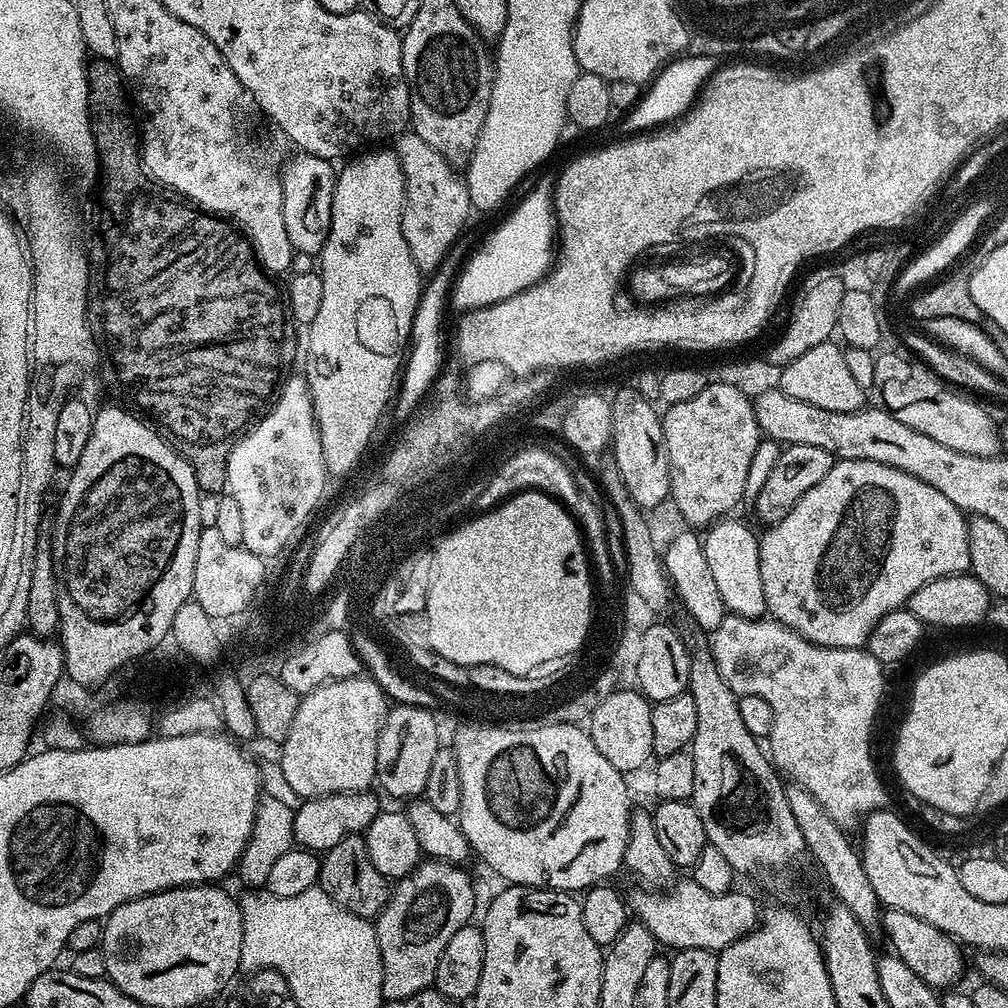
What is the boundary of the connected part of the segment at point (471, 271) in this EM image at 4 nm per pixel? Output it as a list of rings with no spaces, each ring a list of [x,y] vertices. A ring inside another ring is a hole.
[[[542,177],[510,216],[485,238],[455,277],[450,295],[453,308],[455,306],[458,312],[483,309],[528,289],[547,276],[554,262],[558,230],[554,189],[553,177]]]

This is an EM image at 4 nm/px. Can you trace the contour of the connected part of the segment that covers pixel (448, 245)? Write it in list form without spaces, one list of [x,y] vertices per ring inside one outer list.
[[[405,130],[395,137],[394,151],[398,162],[402,166],[404,175],[404,209],[402,210],[402,238],[406,238],[406,246],[410,246],[410,258],[418,266],[422,274],[435,272],[446,254],[453,248],[455,242],[461,239],[460,231],[464,228],[464,223],[468,220],[468,215],[473,215],[474,209],[470,202],[468,186],[463,175],[460,176],[457,169],[434,146],[428,142],[422,142],[418,134],[411,130]]]

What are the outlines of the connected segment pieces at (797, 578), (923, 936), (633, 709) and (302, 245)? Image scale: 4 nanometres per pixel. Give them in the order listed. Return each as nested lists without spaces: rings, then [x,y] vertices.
[[[836,460],[830,474],[814,486],[814,490],[806,490],[802,498],[782,518],[782,522],[765,527],[760,541],[760,565],[762,566],[762,590],[764,591],[764,606],[770,613],[771,619],[784,624],[790,630],[806,638],[811,644],[826,646],[827,648],[864,648],[868,642],[868,635],[878,626],[878,622],[895,608],[905,607],[914,590],[922,590],[926,582],[934,582],[943,576],[954,576],[967,573],[970,569],[970,538],[968,537],[968,520],[965,513],[960,511],[946,494],[934,490],[934,486],[926,486],[918,478],[906,474],[902,470],[894,470],[885,464],[870,462],[869,460]]]
[[[884,908],[882,912],[882,932],[888,935],[888,940],[892,943],[891,951],[922,982],[926,982],[931,988],[937,990],[948,990],[960,980],[960,975],[964,972],[964,956],[961,945],[952,937],[947,936],[938,926],[930,926],[930,922],[922,922],[922,918],[914,918],[914,914],[906,914],[906,910],[894,910],[893,908]]]
[[[624,687],[610,694],[587,721],[586,731],[592,737],[594,746],[602,753],[602,758],[625,774],[636,772],[648,759],[653,759],[654,729],[651,726],[652,704],[639,690]]]
[[[297,151],[295,155],[285,162],[284,172],[282,171],[282,219],[286,222],[286,235],[290,237],[293,249],[302,255],[315,257],[324,249],[324,243],[330,234],[334,186],[338,172],[331,160],[323,160],[302,151]]]

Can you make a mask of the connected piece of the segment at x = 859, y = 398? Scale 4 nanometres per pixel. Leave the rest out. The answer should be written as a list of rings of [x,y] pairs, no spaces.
[[[839,343],[819,344],[806,350],[802,358],[794,358],[794,362],[783,365],[779,389],[790,398],[798,398],[802,402],[810,402],[814,406],[822,406],[822,410],[838,410],[839,412],[858,412],[865,407],[866,389],[858,386],[846,367],[844,348]]]

